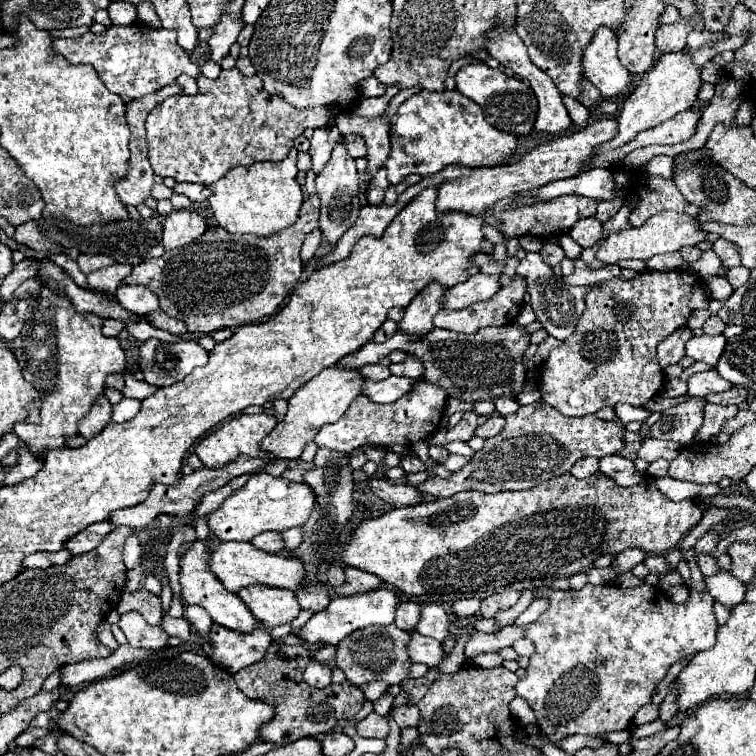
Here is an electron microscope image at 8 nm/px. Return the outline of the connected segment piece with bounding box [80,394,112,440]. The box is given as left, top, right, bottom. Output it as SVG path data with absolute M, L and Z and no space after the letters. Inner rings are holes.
M102 394L100 400L96 400L96 404L92 406L92 412L88 412L88 416L80 422L80 436L86 440L92 440L94 436L98 436L104 426L110 422L112 412L108 412L108 400Z

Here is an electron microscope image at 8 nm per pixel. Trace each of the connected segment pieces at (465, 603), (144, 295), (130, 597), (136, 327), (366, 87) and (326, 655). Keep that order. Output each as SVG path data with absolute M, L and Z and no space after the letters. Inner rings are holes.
M470 598L470 600L458 600L454 606L452 606L452 612L456 616L474 616L480 608L480 600L478 598Z
M122 284L114 294L116 294L118 302L126 310L130 310L134 314L140 314L140 316L146 316L146 314L150 314L150 312L154 312L158 308L156 294L152 294L144 286L128 286L128 284Z
M138 590L134 594L130 592L124 592L120 596L120 602L118 602L118 612L124 614L124 612L130 612L130 610L136 610L144 616L144 620L152 626L158 626L162 622L162 616L164 616L164 610L162 610L162 602L160 602L160 596L148 592L148 590Z
M140 322L140 324L130 324L128 328L128 334L138 338L138 340L146 340L146 338L160 338L160 340L168 340L168 342L180 342L182 338L180 336L174 336L170 332L164 332L164 330L158 330L154 326L150 326L148 322Z
M370 76L360 82L360 92L362 96L382 96L386 92L386 86L380 84L374 76Z
M324 646L322 650L310 654L314 660L320 660L324 664L332 664L334 662L334 656L336 656L336 646Z

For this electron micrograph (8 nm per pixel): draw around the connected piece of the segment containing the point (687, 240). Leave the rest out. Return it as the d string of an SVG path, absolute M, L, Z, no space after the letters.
M658 212L650 220L646 220L640 228L628 228L618 234L610 234L602 246L596 252L596 258L602 260L604 264L616 264L618 260L630 258L630 260L650 260L656 254L666 254L666 252L676 252L684 246L696 246L706 238L706 232L698 228L696 222L692 222L690 216L676 214L676 212Z

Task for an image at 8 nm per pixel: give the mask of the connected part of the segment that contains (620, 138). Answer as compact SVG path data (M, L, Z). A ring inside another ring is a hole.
M724 36L722 42L712 44L708 48L702 48L702 50L690 50L690 54L684 54L682 50L674 52L674 54L662 54L660 60L656 62L656 66L644 74L644 78L634 88L634 92L624 100L624 106L622 106L620 118L618 118L618 134L614 136L614 140L600 144L596 148L596 152L608 152L612 148L620 148L622 144L628 144L642 130L654 128L656 124L666 122L668 118L688 110L694 104L700 82L702 82L700 74L698 74L698 66L712 60L716 56L716 52L736 50L738 44L742 44L744 40L746 40L746 36Z

